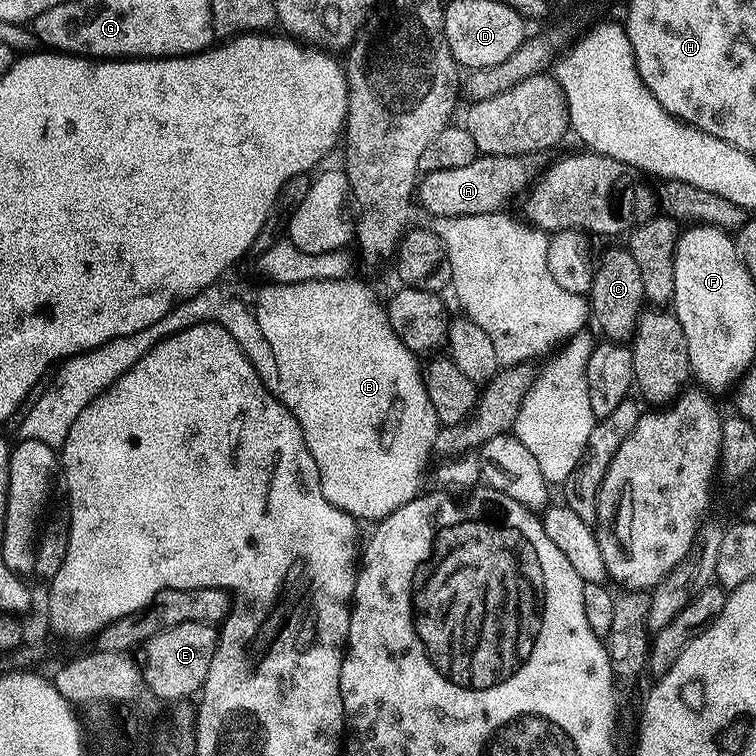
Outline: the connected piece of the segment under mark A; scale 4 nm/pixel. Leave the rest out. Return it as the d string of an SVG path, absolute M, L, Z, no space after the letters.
M480 154L474 162L470 162L470 166L423 173L418 180L418 204L420 200L421 206L432 218L486 214L503 209L504 200L510 199L520 191L523 193L529 187L534 176L532 160L533 157L528 154L521 156Z

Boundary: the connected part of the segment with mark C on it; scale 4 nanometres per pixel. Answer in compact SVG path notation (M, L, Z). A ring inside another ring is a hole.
M627 247L612 248L604 257L599 257L592 274L590 289L590 320L600 327L605 341L628 342L636 332L636 323L639 320L646 301L642 290L642 274L638 274L638 262L634 262Z

